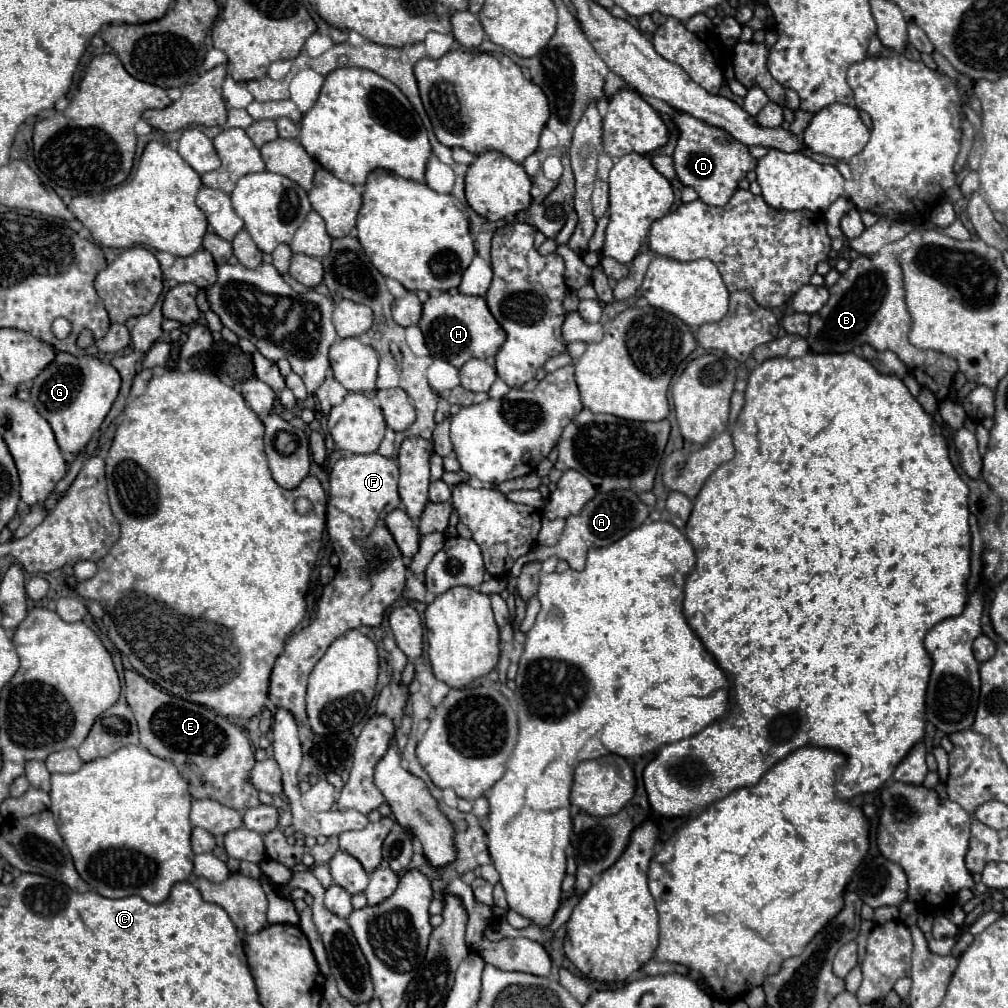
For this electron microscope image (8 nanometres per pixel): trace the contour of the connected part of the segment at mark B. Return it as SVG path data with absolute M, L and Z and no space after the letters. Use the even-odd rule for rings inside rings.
M891 253L859 255L851 261L849 269L839 277L839 281L829 287L829 301L825 307L811 317L811 329L807 343L813 353L847 353L863 343L869 343L877 351L893 351L911 369L921 387L927 389L947 389L953 375L957 373L957 361L931 351L917 349L909 343L911 315L905 303L903 271L899 259Z

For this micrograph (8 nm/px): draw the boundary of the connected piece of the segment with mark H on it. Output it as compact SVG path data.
M431 293L431 297L423 305L423 317L419 321L419 329L425 335L427 349L431 357L443 359L453 367L463 367L473 357L487 359L495 357L499 347L505 343L507 335L491 315L487 301L483 297L471 297L463 293Z

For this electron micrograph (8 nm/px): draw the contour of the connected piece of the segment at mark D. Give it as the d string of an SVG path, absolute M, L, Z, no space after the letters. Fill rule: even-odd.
M675 111L673 123L679 129L677 147L673 153L677 179L685 187L693 187L703 203L723 207L735 193L739 181L745 179L745 175L757 167L757 159L743 143L735 141L727 131L723 131L721 127L713 127L701 119L695 119L689 113Z

